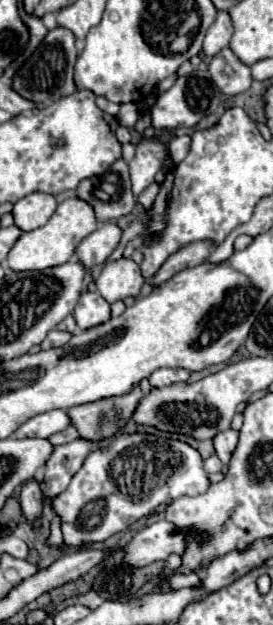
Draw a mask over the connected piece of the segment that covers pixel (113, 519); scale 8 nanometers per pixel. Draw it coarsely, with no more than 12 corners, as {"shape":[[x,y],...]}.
{"shape":[[122,434],[52,498],[86,548],[210,486],[184,442]]}

